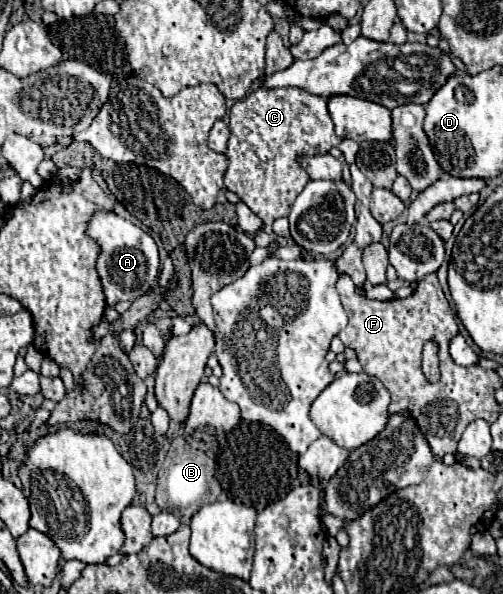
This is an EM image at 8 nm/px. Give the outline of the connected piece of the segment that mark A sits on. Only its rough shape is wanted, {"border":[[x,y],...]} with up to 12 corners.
{"border":[[108,210],[86,234],[106,302],[136,300],[158,276],[150,234]]}

